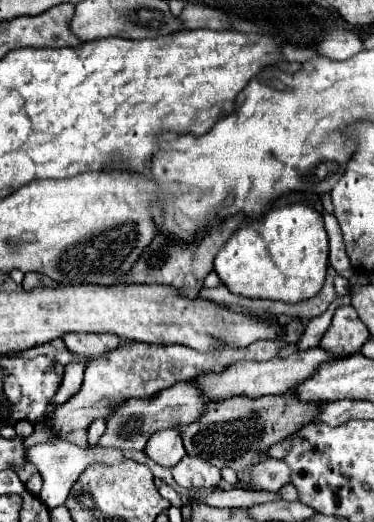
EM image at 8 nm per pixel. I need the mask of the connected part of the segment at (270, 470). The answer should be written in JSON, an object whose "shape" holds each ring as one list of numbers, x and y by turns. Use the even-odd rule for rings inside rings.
{"shape":[[267,459,251,469,251,481,255,489,277,491,279,487,289,483,289,467,281,459]]}

